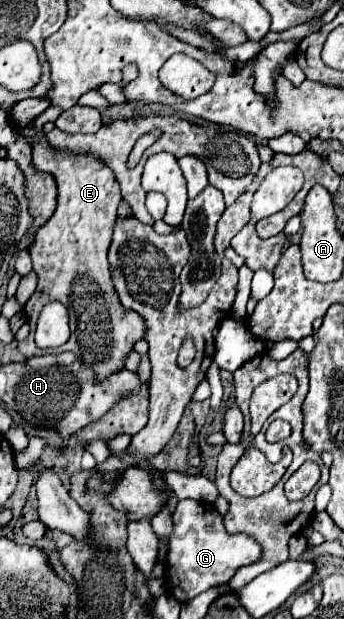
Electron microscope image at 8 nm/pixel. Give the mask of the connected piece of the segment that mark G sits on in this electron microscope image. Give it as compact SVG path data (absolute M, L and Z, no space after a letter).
M195 499L179 501L173 513L173 523L165 589L181 603L195 599L209 587L229 583L241 565L255 563L261 557L261 547L249 535L227 535L223 517L209 503L199 503Z

